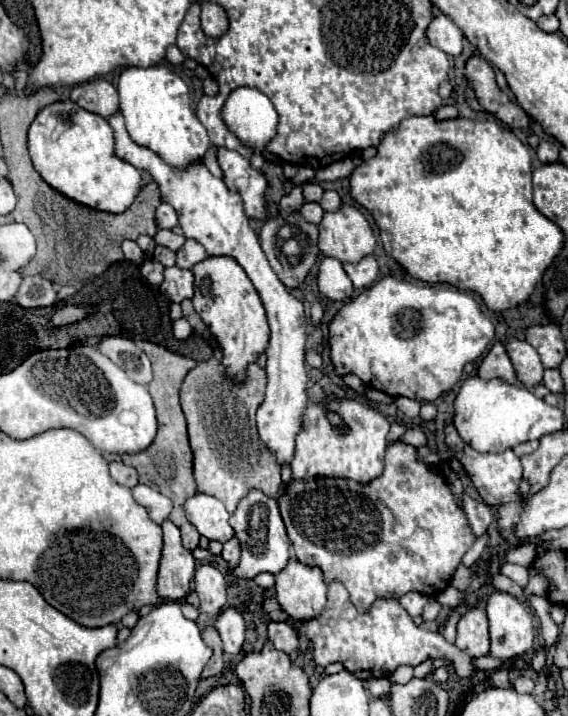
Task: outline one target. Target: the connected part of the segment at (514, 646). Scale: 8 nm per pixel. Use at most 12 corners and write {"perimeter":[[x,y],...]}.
{"perimeter":[[513,595],[487,601],[491,655],[533,650],[533,619]]}

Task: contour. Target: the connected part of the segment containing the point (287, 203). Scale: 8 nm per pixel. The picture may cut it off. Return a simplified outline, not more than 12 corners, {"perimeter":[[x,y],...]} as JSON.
{"perimeter":[[293,187],[279,203],[281,215],[299,209],[305,199],[301,187]]}

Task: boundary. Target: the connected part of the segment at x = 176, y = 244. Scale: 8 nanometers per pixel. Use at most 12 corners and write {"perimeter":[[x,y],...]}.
{"perimeter":[[159,229],[155,243],[177,251],[185,237]]}

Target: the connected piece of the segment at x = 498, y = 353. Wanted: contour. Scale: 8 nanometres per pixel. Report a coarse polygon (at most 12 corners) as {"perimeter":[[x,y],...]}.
{"perimeter":[[501,343],[479,367],[481,379],[515,383],[515,371]]}

